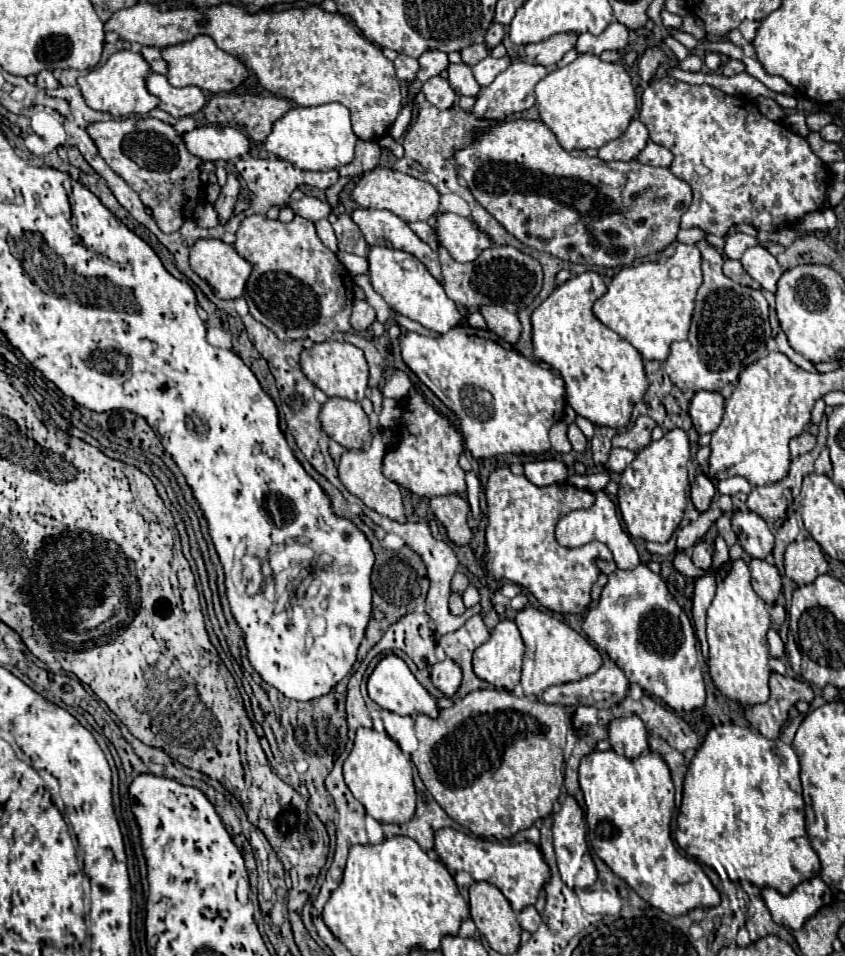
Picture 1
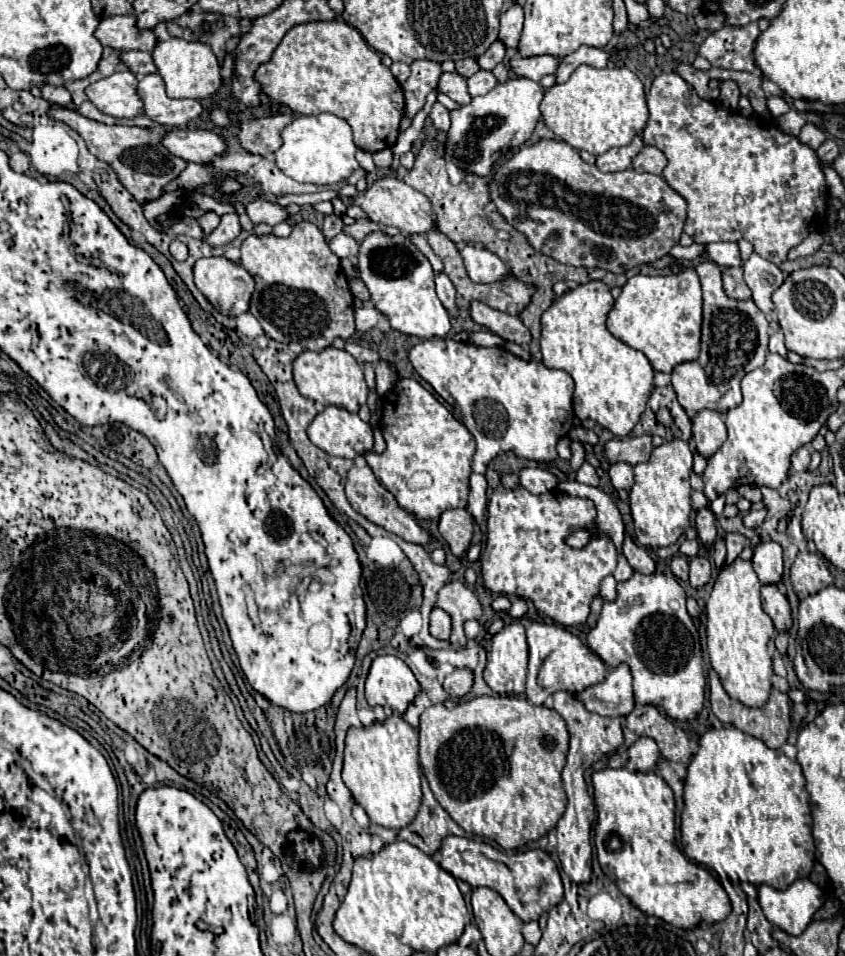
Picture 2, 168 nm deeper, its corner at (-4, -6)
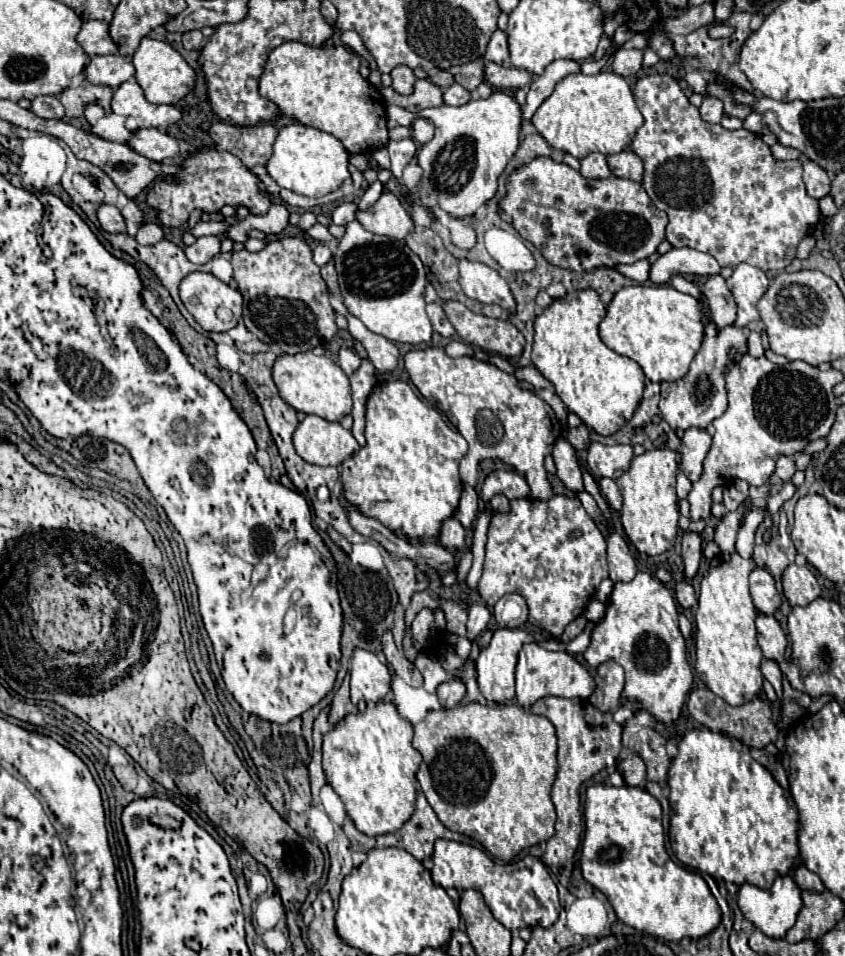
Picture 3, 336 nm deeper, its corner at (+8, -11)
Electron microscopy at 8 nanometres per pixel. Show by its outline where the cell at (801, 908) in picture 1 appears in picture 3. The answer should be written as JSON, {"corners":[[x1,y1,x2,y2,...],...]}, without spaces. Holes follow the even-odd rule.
{"corners":[[780,876,768,890,762,890,752,884,742,884,738,890,738,906,740,906,742,914,758,930,762,930,766,936,778,940,778,938,786,936,786,932,794,926,798,912,802,910,802,890,792,880,792,876]]}

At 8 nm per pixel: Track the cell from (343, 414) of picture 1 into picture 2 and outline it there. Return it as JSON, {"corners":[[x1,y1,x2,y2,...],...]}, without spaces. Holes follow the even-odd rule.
{"corners":[[326,407,308,427,308,439,334,457,354,459,372,449,374,437,368,423,356,413,340,407]]}

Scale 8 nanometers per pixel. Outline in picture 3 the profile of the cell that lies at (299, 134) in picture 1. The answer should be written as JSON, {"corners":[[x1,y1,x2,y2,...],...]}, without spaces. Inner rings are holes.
{"corners":[[298,122,288,124,278,132,274,152,266,164,266,170,278,186,312,198,334,192,350,176,348,152,342,146,342,142,328,132]]}

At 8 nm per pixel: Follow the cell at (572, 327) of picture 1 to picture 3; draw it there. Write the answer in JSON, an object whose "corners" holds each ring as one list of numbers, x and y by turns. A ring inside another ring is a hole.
{"corners":[[576,290,554,300,534,320,532,364,554,384,568,412,574,412,594,432,612,436,640,404,644,372,634,360,616,354,600,340,598,324,604,316,606,306,594,290]]}

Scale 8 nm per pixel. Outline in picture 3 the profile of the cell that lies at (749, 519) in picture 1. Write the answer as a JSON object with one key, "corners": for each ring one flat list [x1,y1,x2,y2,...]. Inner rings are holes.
{"corners":[[756,566,750,574,750,594,756,610,762,614,774,614,780,608,780,596,776,594,774,578,762,566]]}

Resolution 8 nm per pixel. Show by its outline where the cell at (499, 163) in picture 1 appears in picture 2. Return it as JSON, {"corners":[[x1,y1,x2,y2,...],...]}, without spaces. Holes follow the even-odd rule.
{"corners":[[560,139,522,145,500,169,494,169,490,187,492,203,516,231,528,237,536,251,572,267,600,267,612,273,626,273,636,265,652,263,678,245,686,221,686,201,660,175,638,173,634,169,602,173,596,165,584,163,580,153]]}

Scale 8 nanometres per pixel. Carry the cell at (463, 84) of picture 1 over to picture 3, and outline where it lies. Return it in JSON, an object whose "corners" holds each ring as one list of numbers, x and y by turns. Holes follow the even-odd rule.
{"corners":[[377,70,370,73,368,80,378,88,378,92,384,96,386,104,396,104,410,112,420,112,424,108,444,104,442,90,432,80,416,80,414,92,410,96,398,96,390,86,382,86,381,74]]}

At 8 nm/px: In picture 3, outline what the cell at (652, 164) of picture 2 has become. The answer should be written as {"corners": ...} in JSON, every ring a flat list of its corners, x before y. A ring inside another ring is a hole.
{"corners":[[630,148,608,156,608,166,610,166,612,174,618,176,618,178,628,178,628,180,642,182,644,162]]}

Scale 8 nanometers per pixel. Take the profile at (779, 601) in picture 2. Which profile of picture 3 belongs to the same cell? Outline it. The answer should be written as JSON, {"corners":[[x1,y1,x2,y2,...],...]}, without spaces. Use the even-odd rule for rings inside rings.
{"corners":[[758,614,756,616,756,628,758,628,758,644,764,652,764,658,778,660,784,656,786,650,786,634,778,620,774,616]]}

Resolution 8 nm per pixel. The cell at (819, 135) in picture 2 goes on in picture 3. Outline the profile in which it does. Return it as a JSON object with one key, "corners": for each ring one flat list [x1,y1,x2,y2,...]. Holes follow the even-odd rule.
{"corners":[[774,144,774,146,772,146,772,154,774,154,778,160,794,160,794,158,802,158,802,152,800,152,800,150,790,148,790,146,782,146,782,144]]}

